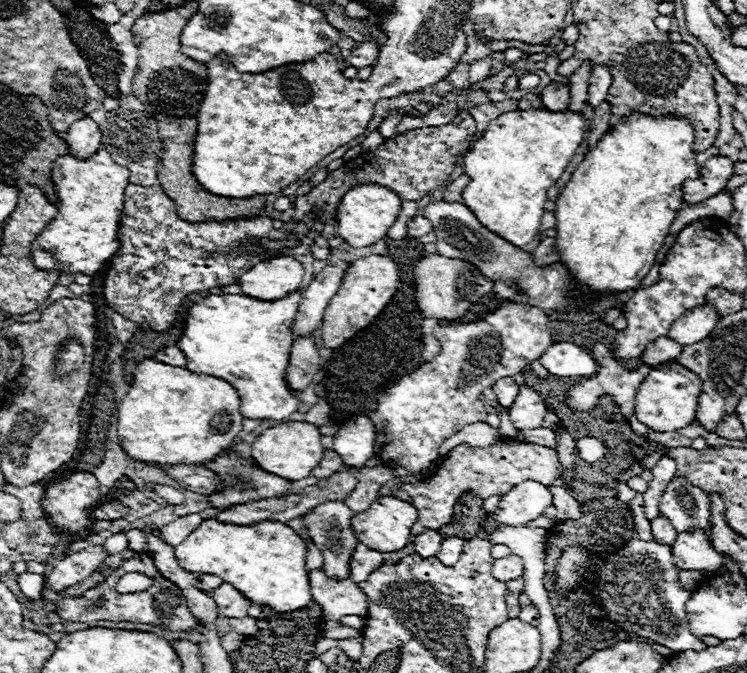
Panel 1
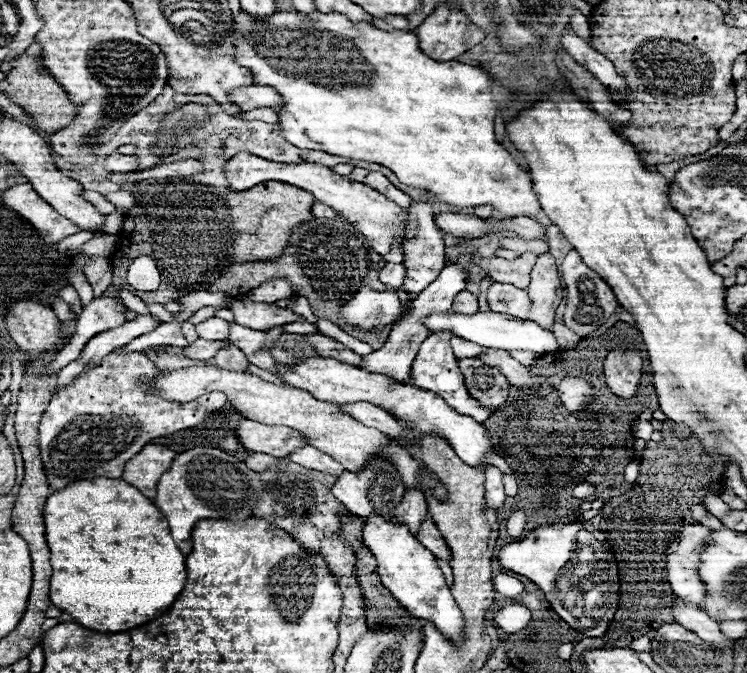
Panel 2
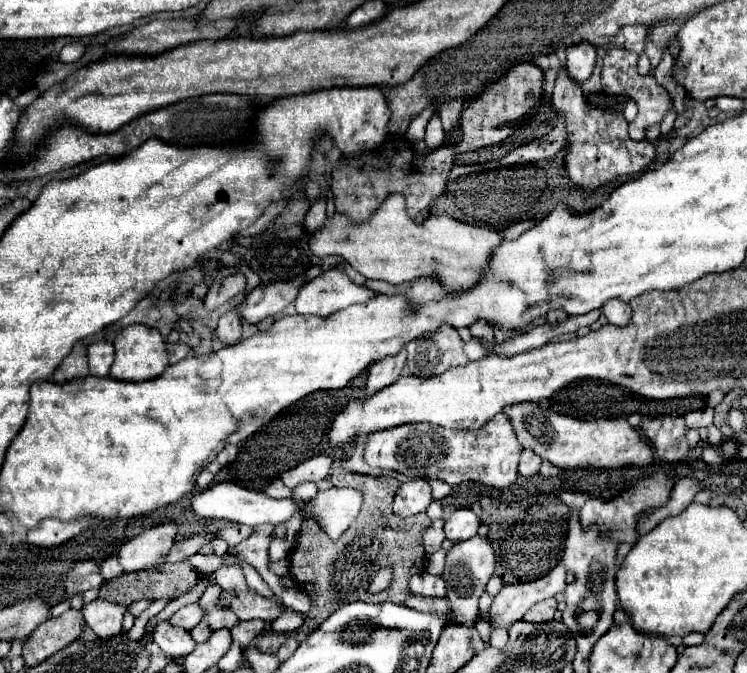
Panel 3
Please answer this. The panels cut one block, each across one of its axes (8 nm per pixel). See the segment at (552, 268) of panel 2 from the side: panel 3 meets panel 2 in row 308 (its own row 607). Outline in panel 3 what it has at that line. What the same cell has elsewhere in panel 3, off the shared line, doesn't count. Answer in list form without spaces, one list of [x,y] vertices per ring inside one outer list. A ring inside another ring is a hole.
[[[548,598],[540,604],[534,604],[526,614],[524,614],[524,622],[530,624],[540,624],[540,622],[550,622],[554,618],[556,612],[556,598]]]

